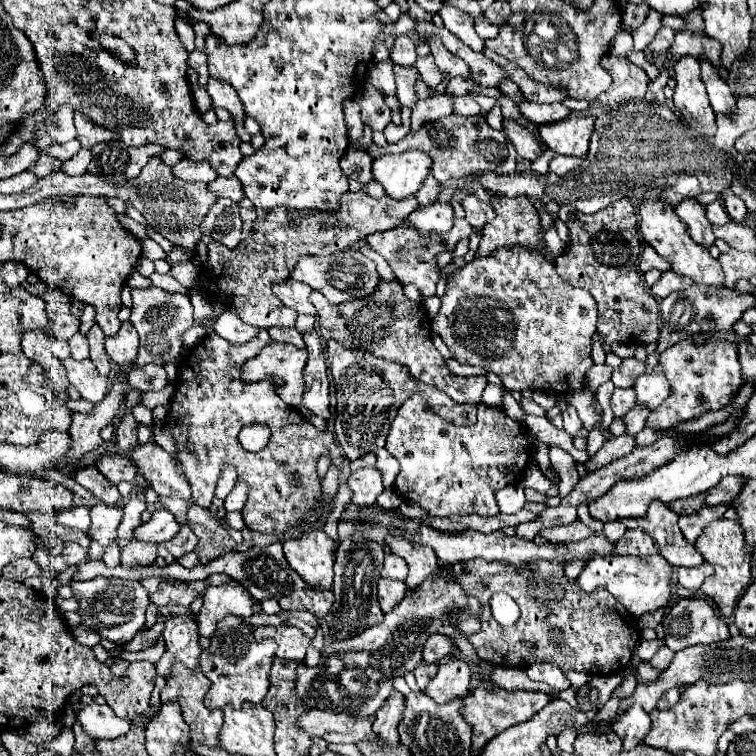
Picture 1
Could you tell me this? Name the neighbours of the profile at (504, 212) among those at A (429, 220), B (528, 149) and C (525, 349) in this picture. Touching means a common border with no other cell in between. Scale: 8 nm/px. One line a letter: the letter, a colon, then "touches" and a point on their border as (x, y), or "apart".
A: apart
B: apart
C: touches (509, 247)

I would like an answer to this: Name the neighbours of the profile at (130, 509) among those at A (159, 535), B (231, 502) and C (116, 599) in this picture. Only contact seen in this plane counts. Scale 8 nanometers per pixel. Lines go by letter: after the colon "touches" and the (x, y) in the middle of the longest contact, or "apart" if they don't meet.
A: touches (133, 530)
B: apart
C: apart

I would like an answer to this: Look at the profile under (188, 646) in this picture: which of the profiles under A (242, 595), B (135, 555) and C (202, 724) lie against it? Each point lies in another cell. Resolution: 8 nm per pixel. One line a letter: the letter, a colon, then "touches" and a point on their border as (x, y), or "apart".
A: touches (197, 627)
B: apart
C: touches (180, 663)

